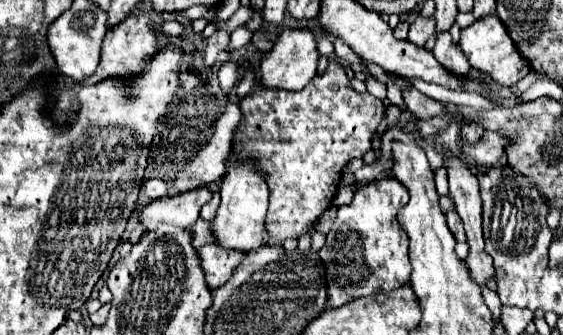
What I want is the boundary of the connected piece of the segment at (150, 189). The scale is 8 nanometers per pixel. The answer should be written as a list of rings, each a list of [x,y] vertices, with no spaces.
[[[148,179],[144,185],[144,193],[148,199],[160,199],[166,195],[166,183],[160,179]]]

